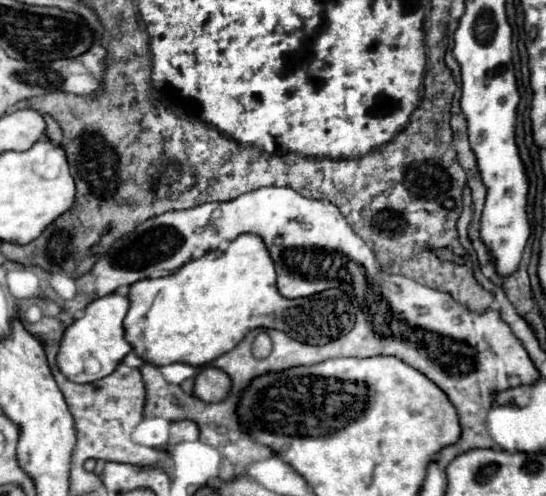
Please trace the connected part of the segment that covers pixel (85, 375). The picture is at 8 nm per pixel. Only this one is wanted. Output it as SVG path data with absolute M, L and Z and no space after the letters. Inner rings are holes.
M111 293L87 305L83 317L79 317L71 327L67 327L57 353L57 365L67 379L75 383L93 383L97 379L103 379L111 375L111 371L115 371L115 367L123 361L127 353L131 353L131 345L125 341L123 327L123 319L129 307L131 303L127 297Z

